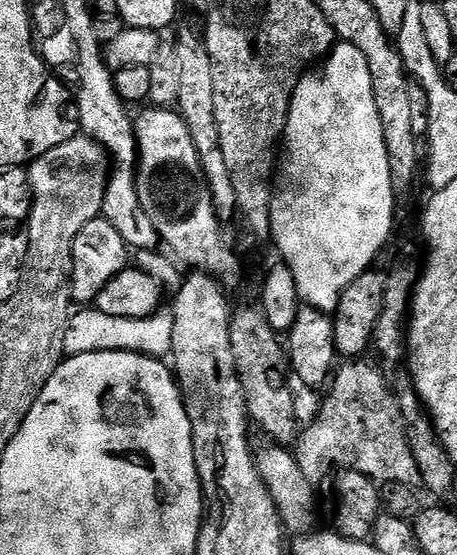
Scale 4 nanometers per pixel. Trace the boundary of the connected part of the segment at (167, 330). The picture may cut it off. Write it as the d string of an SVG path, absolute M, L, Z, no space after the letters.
M79 310L71 317L65 330L63 351L67 356L94 352L136 352L142 356L167 358L173 346L173 315L160 310L149 318L113 318L94 310Z

